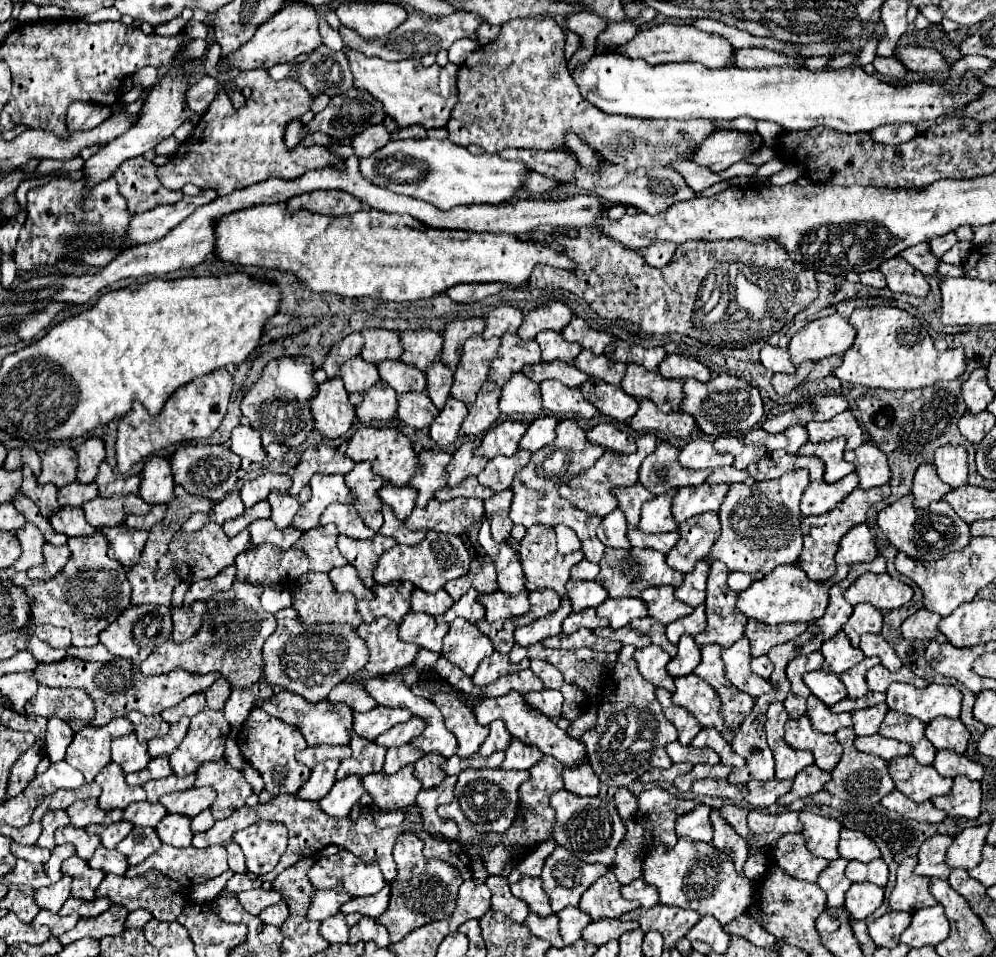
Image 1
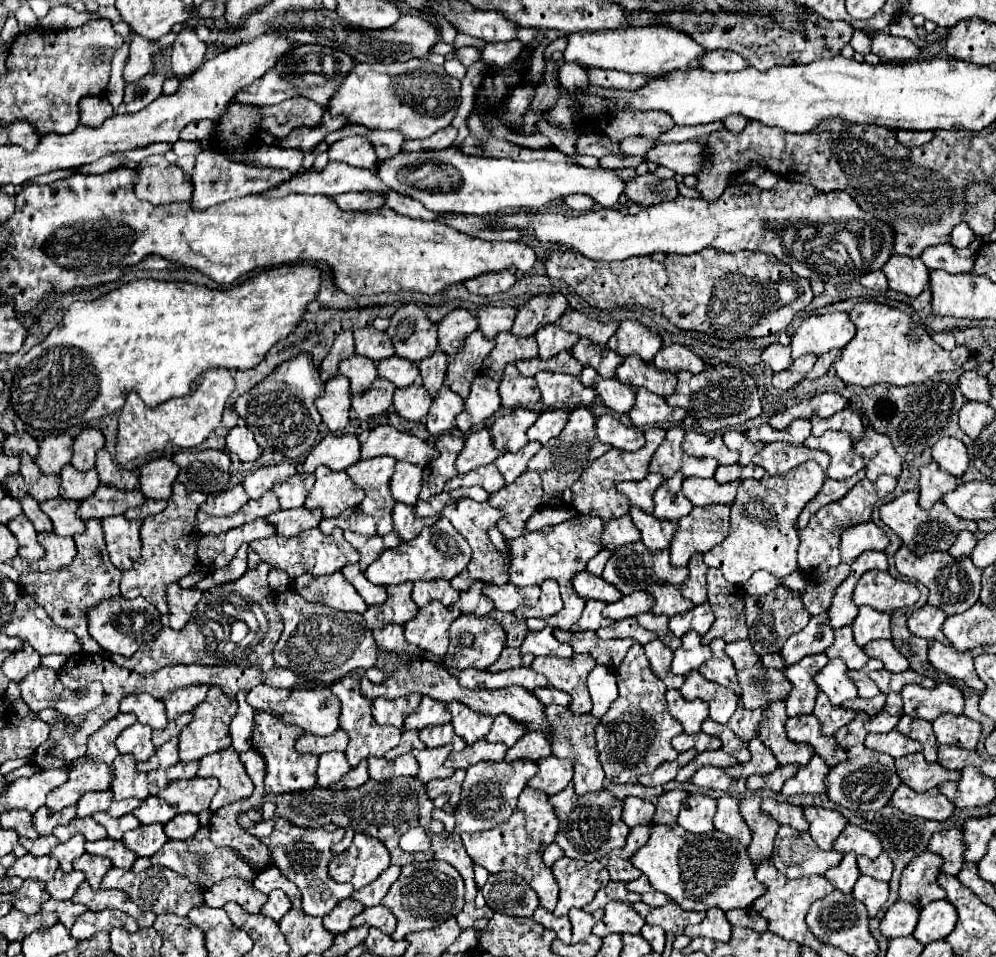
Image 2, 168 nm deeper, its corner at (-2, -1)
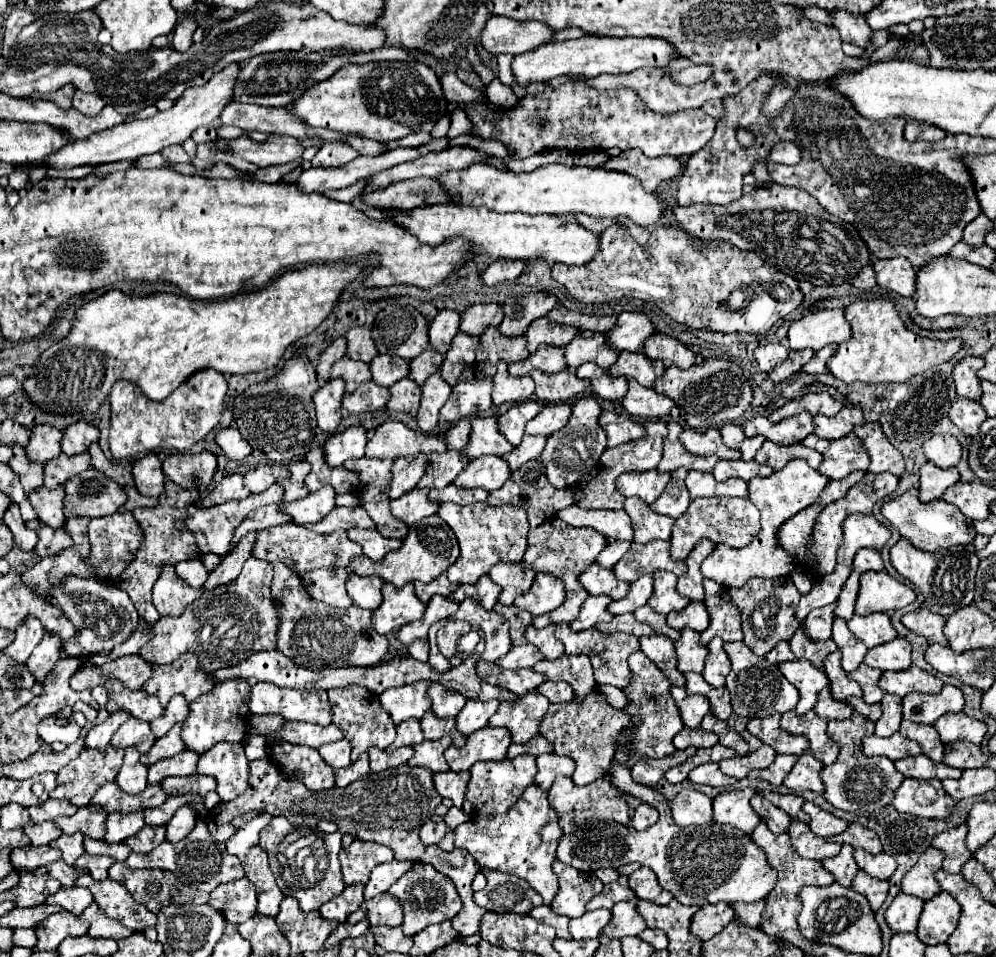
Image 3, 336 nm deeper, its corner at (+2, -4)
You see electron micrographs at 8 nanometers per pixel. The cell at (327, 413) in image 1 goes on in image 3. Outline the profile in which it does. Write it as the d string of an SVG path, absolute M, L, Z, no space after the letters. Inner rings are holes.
M331 379L325 387L321 387L313 395L315 411L317 411L317 423L325 433L335 433L339 421L341 421L341 399L345 395L345 381L343 379Z

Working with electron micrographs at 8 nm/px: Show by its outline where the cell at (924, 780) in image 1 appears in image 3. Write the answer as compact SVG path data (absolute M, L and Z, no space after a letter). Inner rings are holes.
M917 755L917 757L905 757L905 759L899 759L895 761L895 767L897 771L901 771L905 777L915 777L915 779L959 779L961 777L961 771L955 769L955 767L949 767L949 765L943 765L943 763L933 763L927 755Z

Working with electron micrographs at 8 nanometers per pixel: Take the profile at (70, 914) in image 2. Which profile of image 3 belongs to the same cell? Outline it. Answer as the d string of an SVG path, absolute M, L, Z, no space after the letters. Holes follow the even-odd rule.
M71 887L71 889L59 889L55 895L47 897L45 905L61 905L65 911L71 911L73 915L79 915L85 907L89 907L93 901L91 891L83 887Z

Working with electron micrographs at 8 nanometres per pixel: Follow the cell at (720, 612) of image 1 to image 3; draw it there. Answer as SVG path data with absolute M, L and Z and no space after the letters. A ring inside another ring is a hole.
M705 579L705 605L711 615L709 627L701 633L701 643L707 645L713 637L721 637L723 641L743 641L741 633L741 613L733 605L727 587Z

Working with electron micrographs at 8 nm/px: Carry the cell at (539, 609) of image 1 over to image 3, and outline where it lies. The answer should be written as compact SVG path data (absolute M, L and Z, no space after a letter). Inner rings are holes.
M537 573L531 589L515 597L515 605L529 611L533 617L557 609L559 605L563 605L563 601L565 601L563 581L559 581L559 577L551 573Z

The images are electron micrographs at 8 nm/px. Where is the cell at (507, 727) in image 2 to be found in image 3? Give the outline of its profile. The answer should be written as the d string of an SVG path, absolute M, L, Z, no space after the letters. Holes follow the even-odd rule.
M531 691L515 701L503 701L497 713L491 717L491 725L509 729L515 743L525 743L539 733L539 721L545 717L547 707L547 697Z

